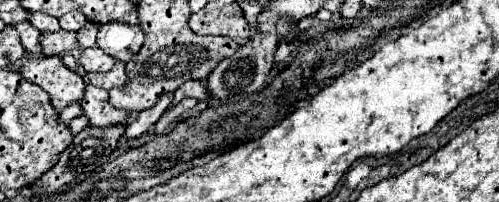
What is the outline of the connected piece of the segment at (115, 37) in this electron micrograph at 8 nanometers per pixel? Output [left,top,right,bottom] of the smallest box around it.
[97,22,143,62]

